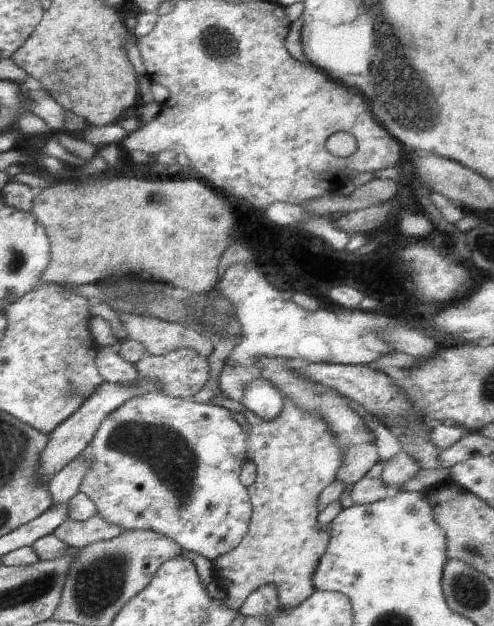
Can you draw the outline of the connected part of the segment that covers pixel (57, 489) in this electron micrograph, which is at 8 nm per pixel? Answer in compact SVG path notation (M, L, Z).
M81 454L50 478L46 489L53 504L66 504L70 498L79 493L81 481L89 467L90 463L84 458L84 454Z

